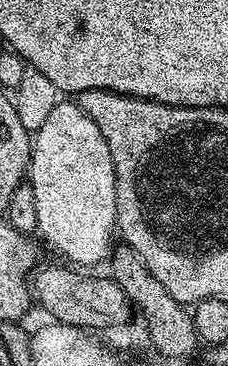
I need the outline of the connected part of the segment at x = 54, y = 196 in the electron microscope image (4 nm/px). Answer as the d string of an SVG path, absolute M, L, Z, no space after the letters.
M59 100L58 105L49 112L44 125L33 134L28 183L36 194L38 233L56 252L63 253L67 262L78 267L94 267L90 265L98 265L111 256L118 224L112 151L108 151L108 143L104 143L100 127L96 127L96 123L92 123L92 119L88 119L88 115L84 115L84 111L73 100Z

